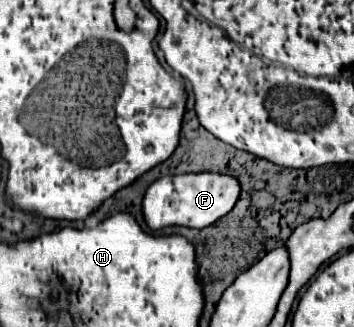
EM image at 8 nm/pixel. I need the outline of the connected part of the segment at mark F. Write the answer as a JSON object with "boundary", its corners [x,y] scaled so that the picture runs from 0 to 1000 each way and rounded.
{"boundary":[[[520,529],[520,535],[469,535],[435,554],[401,621],[407,670],[424,700],[463,700],[475,688],[525,688],[548,700],[576,700],[655,645],[678,602],[678,560],[655,535],[627,529]]]}

